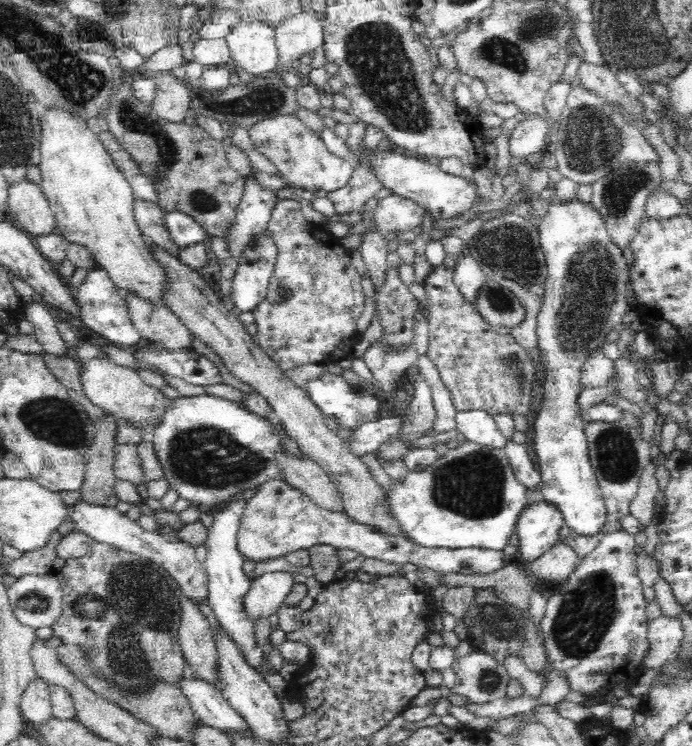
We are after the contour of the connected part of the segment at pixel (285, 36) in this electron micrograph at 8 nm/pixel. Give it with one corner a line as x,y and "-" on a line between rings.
314,10
289,17
275,30
278,62
275,73
290,88
298,88
302,76
293,70
292,62
313,53
324,43
324,20

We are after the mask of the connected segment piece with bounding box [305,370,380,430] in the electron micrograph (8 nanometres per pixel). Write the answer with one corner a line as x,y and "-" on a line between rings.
326,370
318,378
307,382
305,393
310,402
313,402
324,416
334,416
341,428
350,430
359,424
379,418
380,403
378,399
365,389
354,389
342,375
334,375

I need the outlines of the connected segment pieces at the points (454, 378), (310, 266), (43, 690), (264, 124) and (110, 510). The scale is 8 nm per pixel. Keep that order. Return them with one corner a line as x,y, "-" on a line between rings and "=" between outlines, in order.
446,266
432,268
423,283
428,293
428,302
422,312
429,324
429,348
426,356
432,362
443,385
449,390
455,410
485,410
492,415
516,413
527,416
532,402
532,384
537,380
537,356
524,353
511,334
504,336
494,330
476,307
462,298
453,279
453,271
=
279,199
274,206
272,216
265,232
266,235
272,239
272,243
277,251
277,255
275,256
275,268
270,278
266,298
263,298
263,301
258,304
256,310
253,312
255,318
254,322
257,326
256,335
253,336
254,343
261,347
263,352
274,362
278,369
283,371
289,368
296,368
302,364
325,364
349,358
353,354
353,347
358,343
359,331
356,324
358,324
358,320
360,320
360,316
362,316
364,300
366,300
366,295
364,295
365,293
361,284
362,276
356,272
356,268
354,268
354,264
352,264
352,258
350,258
351,254
349,250
346,250
341,244
341,240
332,236
325,226
305,220
301,210
301,204
294,200
=
34,678
24,692
21,701
22,715
36,726
53,717
50,684
42,678
=
298,113
278,114
274,118
263,118
260,122
246,126
248,138
258,154
268,158
278,170
281,188
302,188
302,190
326,190
327,193
340,190
349,181
356,165
333,154
326,148
318,132
304,126
=
78,499
69,507
67,519
74,522
76,532
87,534
93,541
131,552
165,568
179,584
181,595
192,598
196,604
206,600
207,570
204,563
196,559
196,545
182,540
169,542
158,532
142,529
136,521
126,517
116,507
86,502
84,499

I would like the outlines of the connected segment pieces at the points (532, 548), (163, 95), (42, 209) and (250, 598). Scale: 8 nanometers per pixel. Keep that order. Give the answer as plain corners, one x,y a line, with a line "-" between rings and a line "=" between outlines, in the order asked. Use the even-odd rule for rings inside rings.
540,500
525,507
519,514
515,531
518,535
517,562
528,566
558,542
558,532
564,525
562,513
549,502
=
172,71
151,75
156,85
156,94
151,107
158,117
166,121
182,123
191,104
189,89
=
24,176
7,186
7,195
8,211
14,214
24,231
38,237
51,234
57,227
54,212
41,185
30,182
=
268,570
259,577
254,578
243,600
243,613
245,616
252,620
254,624
256,624
258,618
272,616
274,612
277,612
284,605
284,599
290,592
291,586
296,579
297,577
285,570

